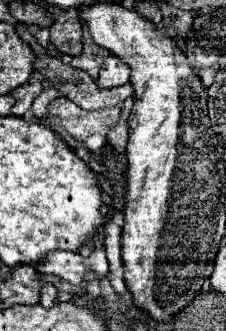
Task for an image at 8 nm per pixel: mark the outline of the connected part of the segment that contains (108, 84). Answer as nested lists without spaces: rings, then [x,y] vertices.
[[[109,55],[103,65],[101,65],[101,71],[99,71],[99,79],[97,79],[97,85],[101,89],[111,89],[111,87],[119,87],[119,85],[125,85],[129,81],[129,75],[131,75],[131,69],[127,67],[127,63],[123,63],[119,57],[115,55]]]

